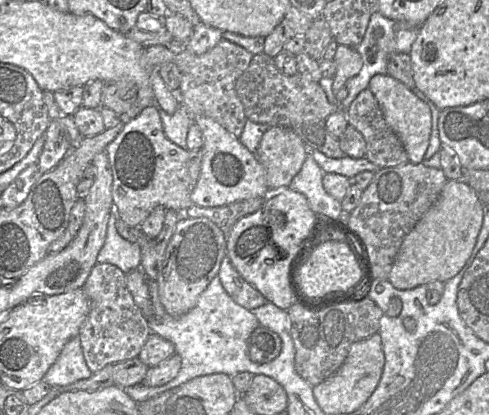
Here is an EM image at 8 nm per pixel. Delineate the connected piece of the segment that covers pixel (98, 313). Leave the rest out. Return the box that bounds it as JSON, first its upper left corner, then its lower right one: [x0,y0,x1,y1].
[78,264,151,373]

